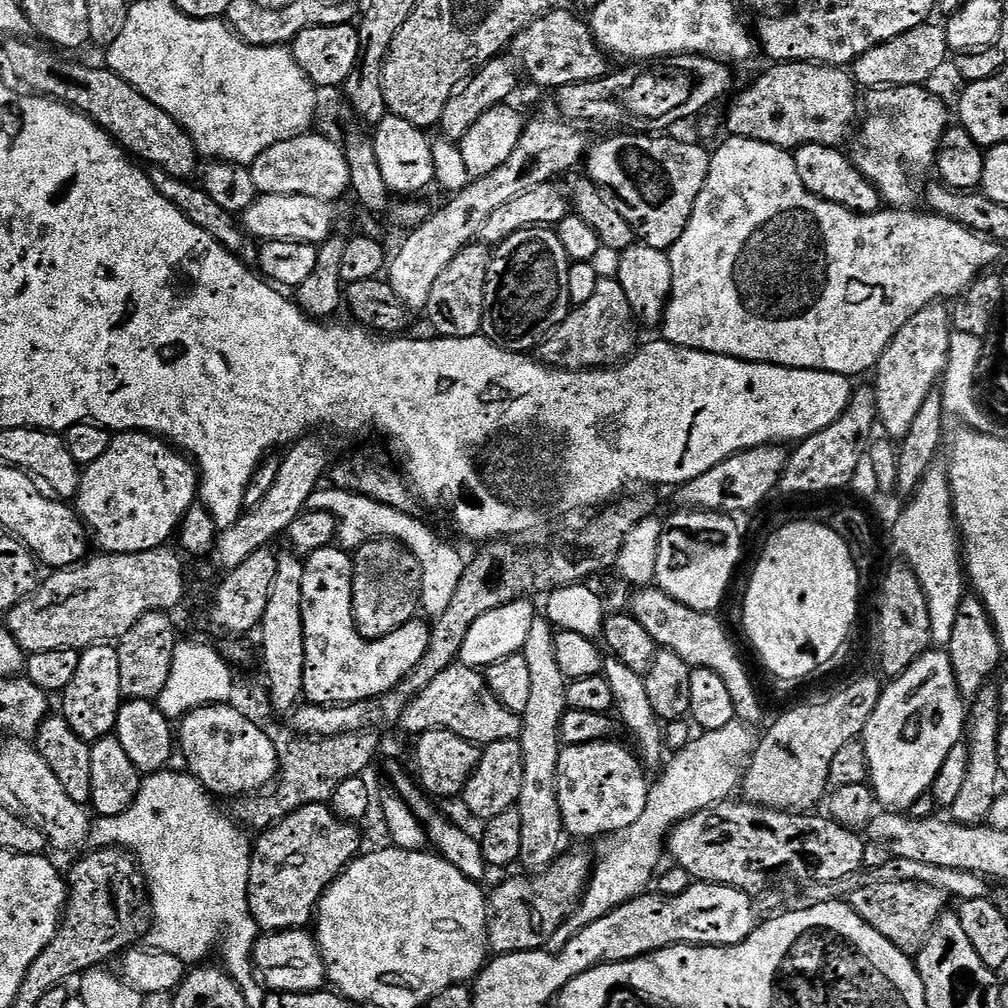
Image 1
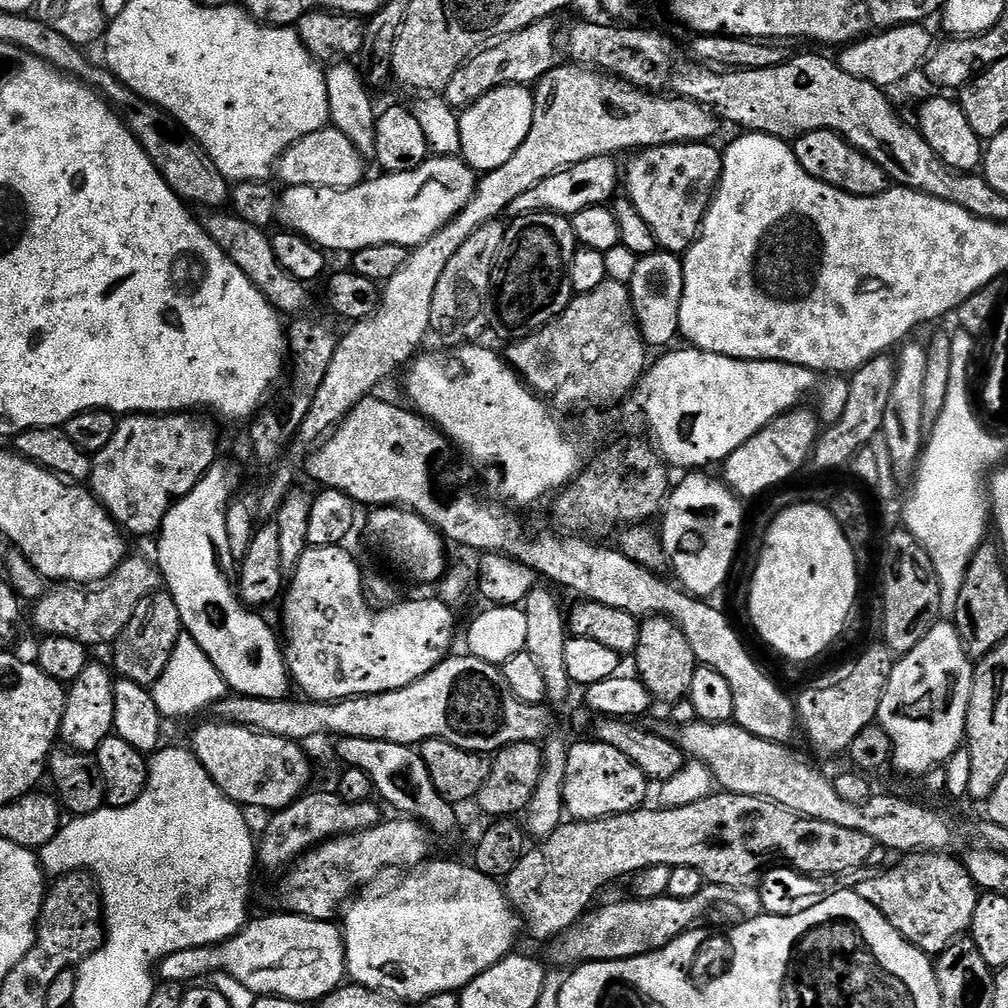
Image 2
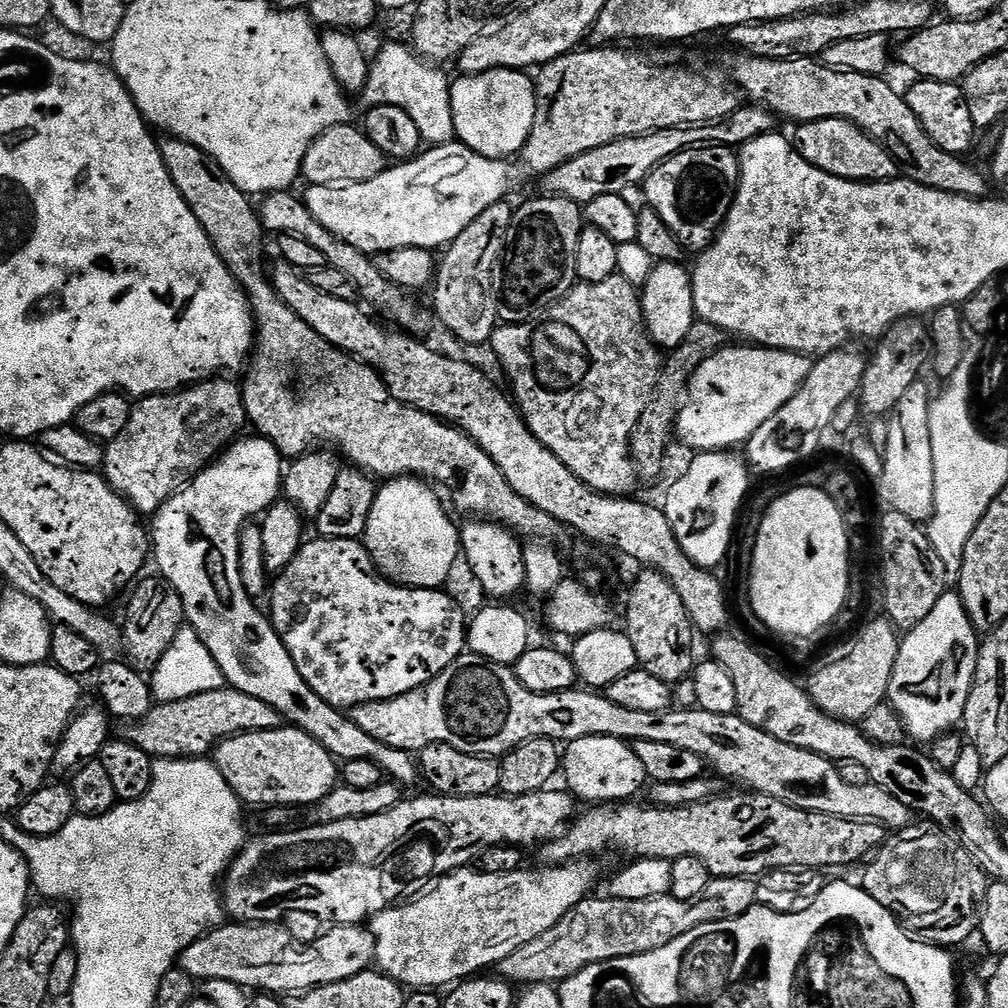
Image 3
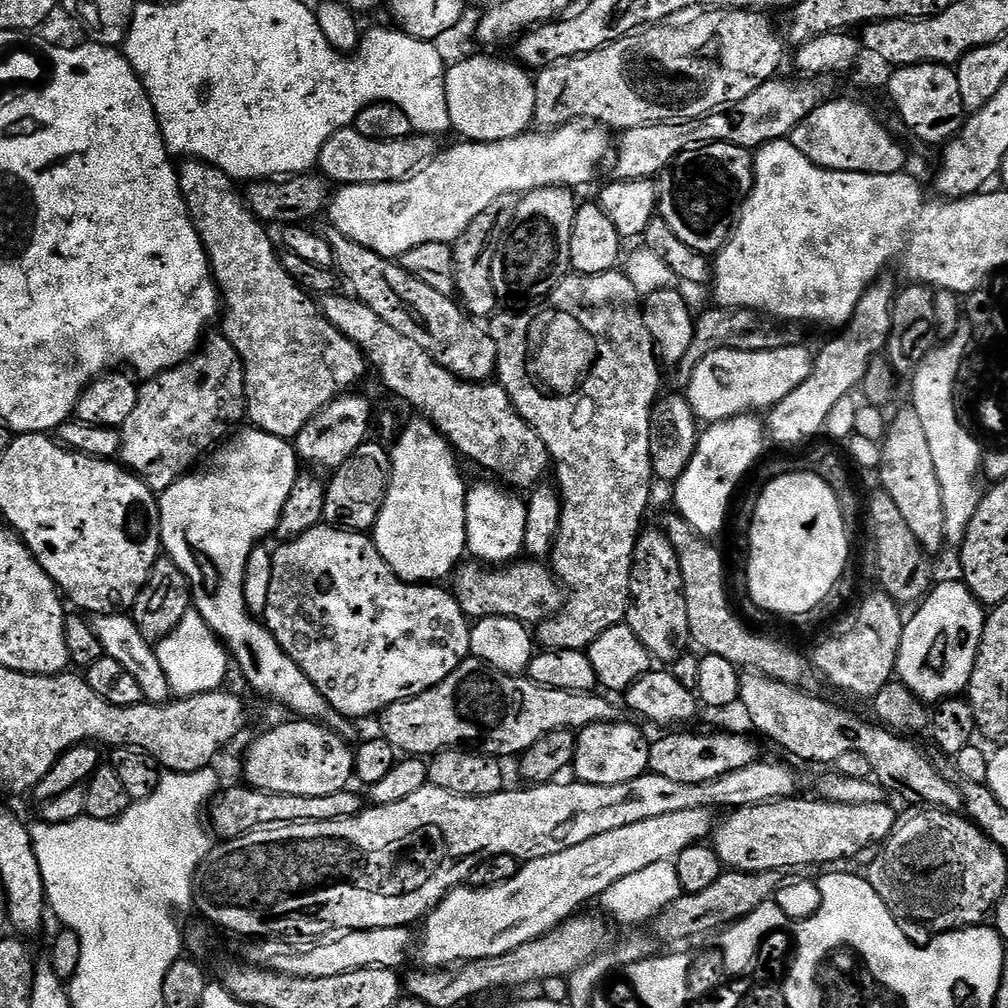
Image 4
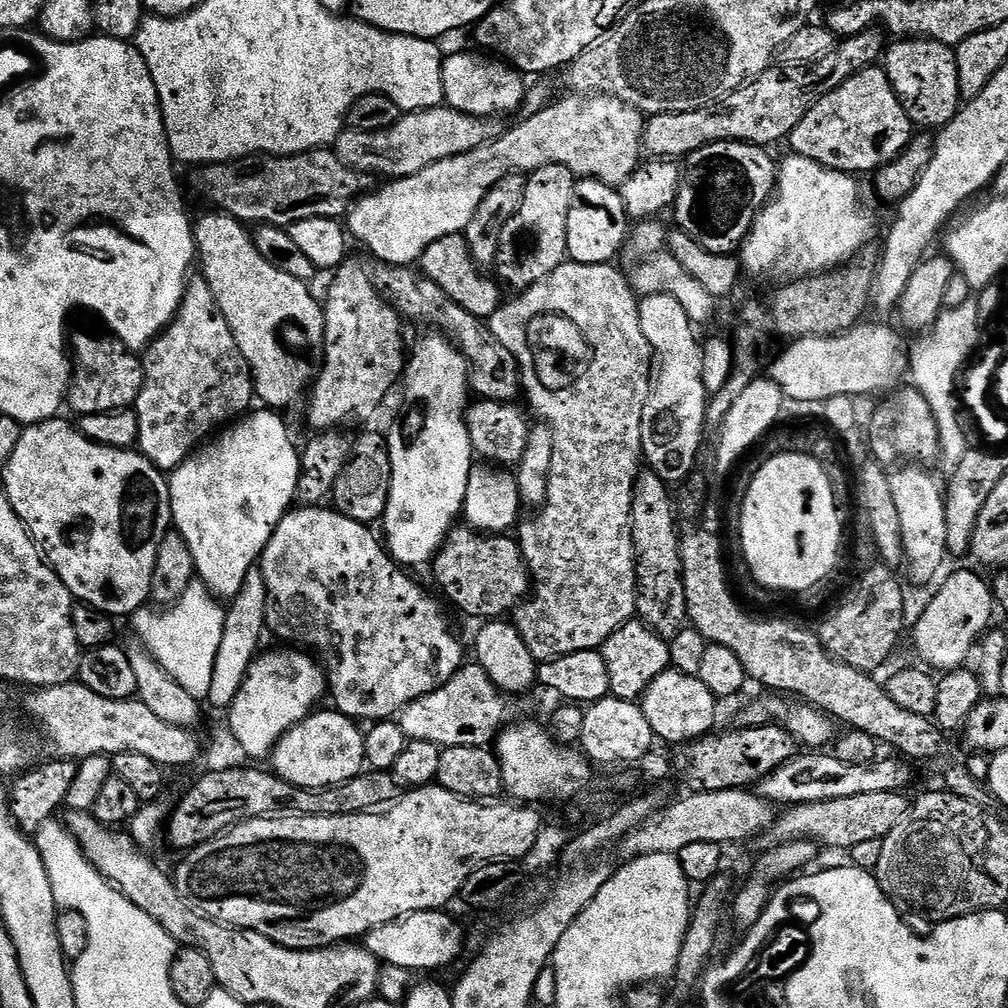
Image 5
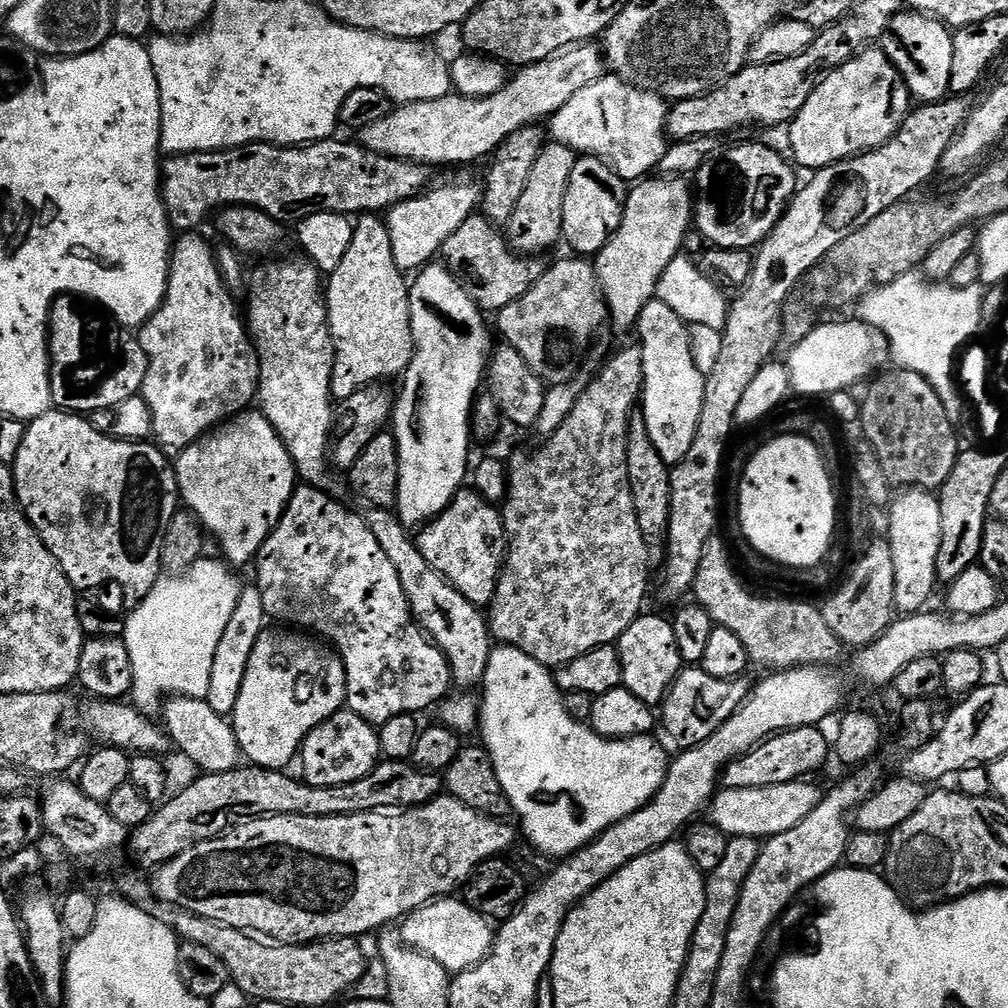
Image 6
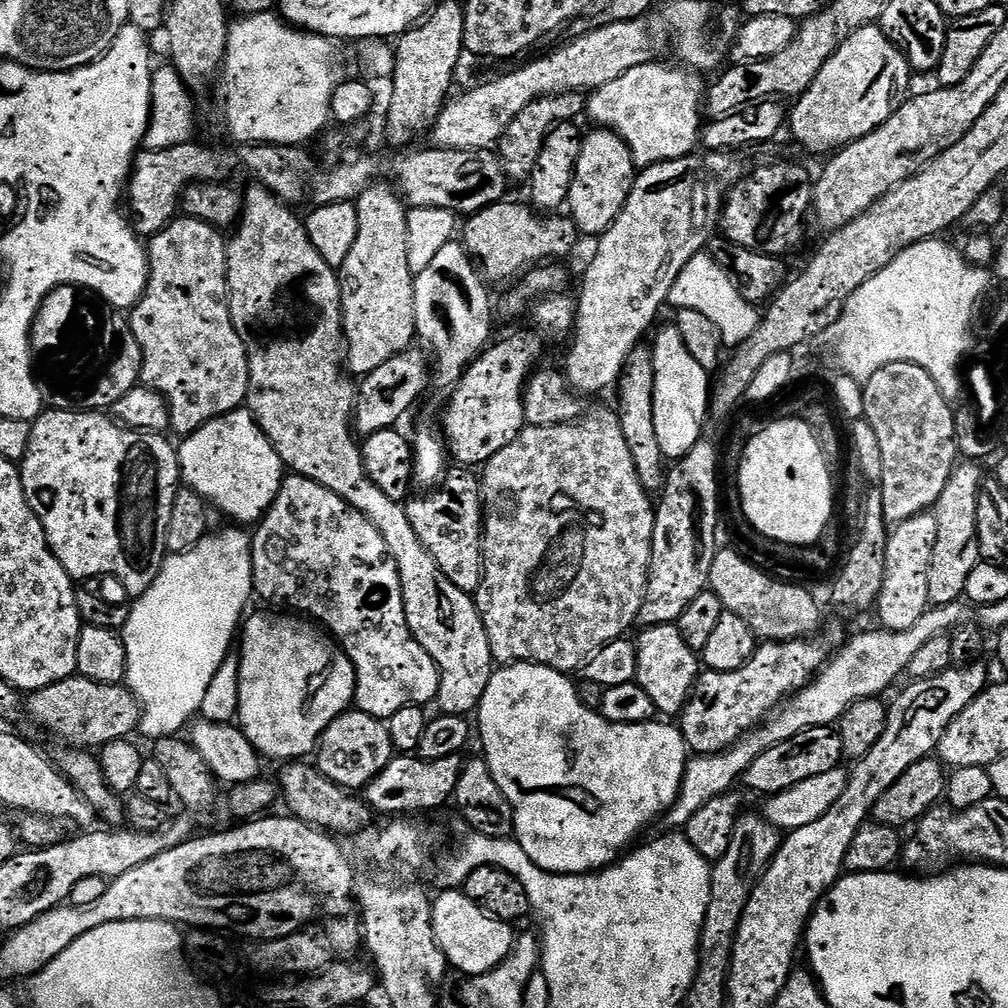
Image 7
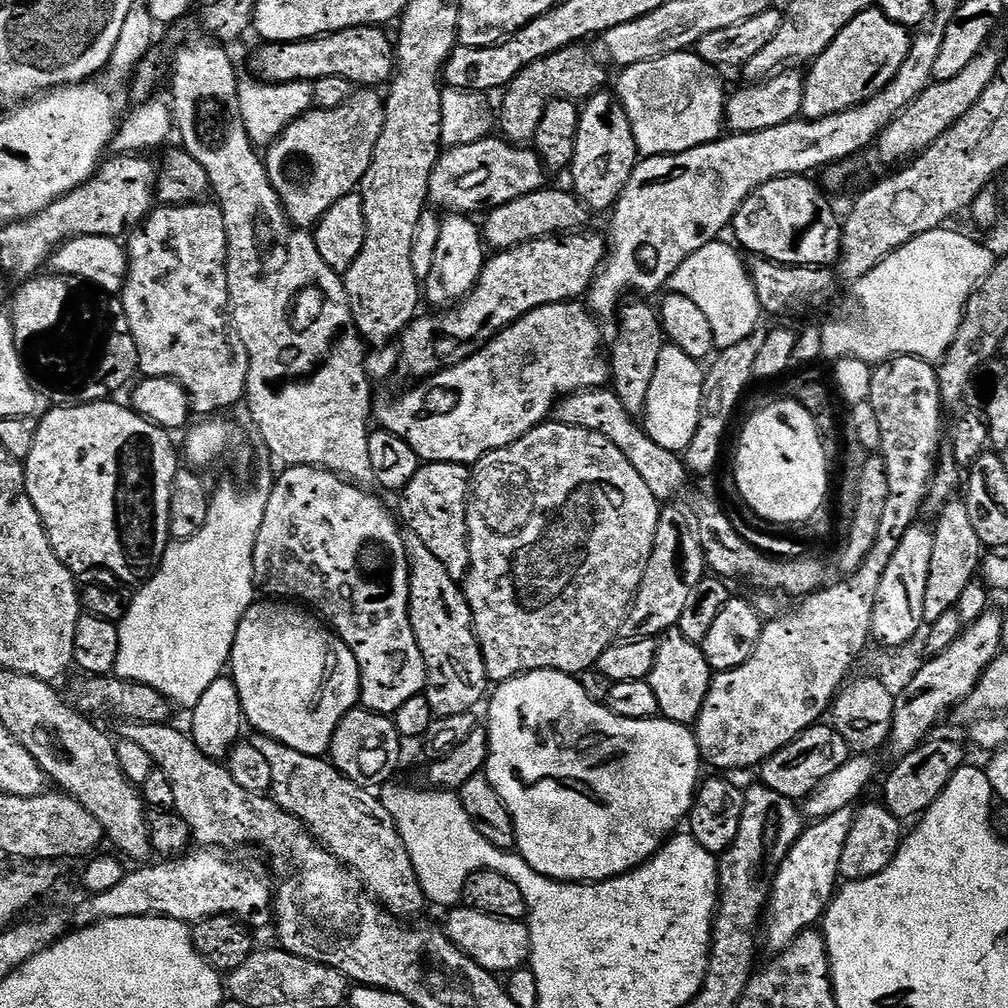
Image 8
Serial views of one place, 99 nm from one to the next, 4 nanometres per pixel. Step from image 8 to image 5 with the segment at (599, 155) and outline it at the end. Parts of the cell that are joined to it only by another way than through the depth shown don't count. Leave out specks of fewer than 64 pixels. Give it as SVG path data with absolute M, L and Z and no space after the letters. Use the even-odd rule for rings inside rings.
M577 179L570 218L566 222L567 259L579 264L610 264L625 247L630 236L630 217L619 191L601 180Z

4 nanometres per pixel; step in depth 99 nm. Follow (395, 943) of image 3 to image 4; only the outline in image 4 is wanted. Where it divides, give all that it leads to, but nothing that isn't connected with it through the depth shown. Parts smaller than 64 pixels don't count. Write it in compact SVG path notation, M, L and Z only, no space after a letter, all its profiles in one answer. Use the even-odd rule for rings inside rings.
M694 808L677 810L674 814L662 814L658 818L646 818L646 822L634 822L634 826L618 826L618 830L606 830L606 834L598 834L598 838L590 838L586 842L578 842L578 846L570 846L570 850L562 850L562 854L550 854L537 860L527 861L520 873L506 883L489 888L473 888L457 886L428 913L423 921L424 941L419 941L418 952L429 968L442 968L449 964L461 964L467 960L478 958L494 958L498 954L506 954L518 946L531 940L537 940L548 932L555 930L565 920L577 915L587 900L603 897L614 882L627 878L629 874L638 874L638 870L646 870L646 866L654 866L654 862L675 861L682 850L707 841L714 831L714 816L711 808Z

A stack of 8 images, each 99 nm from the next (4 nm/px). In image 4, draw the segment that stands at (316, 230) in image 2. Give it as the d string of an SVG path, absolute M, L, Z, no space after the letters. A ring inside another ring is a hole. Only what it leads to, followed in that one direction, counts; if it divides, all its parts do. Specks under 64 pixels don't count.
M573 122L551 130L527 130L504 141L459 142L403 180L337 187L331 193L326 220L346 238L389 258L402 257L406 250L426 246L426 242L451 245L502 194L523 194L535 188L576 190L579 184L590 183L600 163L609 159L607 135L603 127Z

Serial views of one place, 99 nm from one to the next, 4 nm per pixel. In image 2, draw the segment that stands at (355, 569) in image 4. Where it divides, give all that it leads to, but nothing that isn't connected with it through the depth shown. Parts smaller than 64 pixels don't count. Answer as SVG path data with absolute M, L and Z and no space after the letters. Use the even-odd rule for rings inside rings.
M309 546L291 573L282 598L283 639L286 641L286 659L291 679L295 687L297 684L304 691L301 693L307 699L317 702L349 700L351 696L377 696L410 686L448 659L453 651L452 639L456 636L453 605L439 598L404 598L391 606L373 606L366 595L365 573L360 573L355 558L346 549L344 546Z

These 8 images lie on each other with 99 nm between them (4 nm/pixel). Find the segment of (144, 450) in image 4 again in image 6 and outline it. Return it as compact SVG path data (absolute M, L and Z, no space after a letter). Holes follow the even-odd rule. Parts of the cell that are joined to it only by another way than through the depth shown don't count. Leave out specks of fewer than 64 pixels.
M184 234L173 243L170 249L170 259L168 262L168 285L166 286L166 294L164 302L160 308L152 315L146 323L142 325L138 332L138 339L142 350L148 359L148 369L146 370L146 378L142 382L139 395L143 396L146 406L150 408L152 415L152 436L161 452L165 454L179 454L185 452L194 441L200 439L206 432L211 432L218 424L230 420L234 416L240 415L249 407L248 404L257 399L258 389L260 387L260 370L254 363L254 344L250 339L245 321L236 313L236 306L228 297L229 289L226 287L223 277L220 275L219 269L216 267L216 252L211 248L202 237L196 236L200 234Z

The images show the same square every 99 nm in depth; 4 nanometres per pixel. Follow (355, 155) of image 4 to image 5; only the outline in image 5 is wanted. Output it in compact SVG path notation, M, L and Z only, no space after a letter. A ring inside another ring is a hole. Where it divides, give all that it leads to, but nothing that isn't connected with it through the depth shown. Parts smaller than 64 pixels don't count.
M441 106L401 115L397 124L386 130L377 132L345 130L336 139L334 151L343 164L372 178L413 176L426 170L426 166L434 162L461 156L470 150L478 150L488 141L495 140L502 131L502 125L499 122L501 121L496 118L471 116L449 106Z

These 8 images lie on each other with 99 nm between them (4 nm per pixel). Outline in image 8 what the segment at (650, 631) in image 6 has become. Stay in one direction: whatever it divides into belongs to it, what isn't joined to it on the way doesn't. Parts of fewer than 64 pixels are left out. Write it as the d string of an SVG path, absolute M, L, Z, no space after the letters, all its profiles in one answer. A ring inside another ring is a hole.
M678 630L665 632L659 637L654 670L647 679L648 685L658 697L660 716L665 720L673 720L676 724L695 725L698 714L706 702L713 675L712 667L709 666L701 645L690 642Z

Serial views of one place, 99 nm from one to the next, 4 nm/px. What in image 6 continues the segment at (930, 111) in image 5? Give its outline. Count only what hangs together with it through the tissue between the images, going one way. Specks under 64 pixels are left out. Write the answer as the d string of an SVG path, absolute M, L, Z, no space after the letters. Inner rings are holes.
M905 10L898 13L886 26L886 34L878 41L878 46L890 58L908 88L909 97L917 105L936 104L949 95L950 69L954 63L953 29L921 12Z

